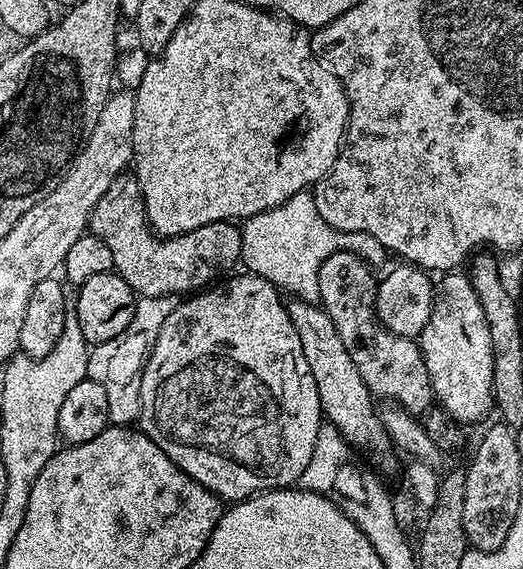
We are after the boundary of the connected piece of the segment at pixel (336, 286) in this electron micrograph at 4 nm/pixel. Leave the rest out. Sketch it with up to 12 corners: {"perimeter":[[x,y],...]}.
{"perimeter":[[354,253],[319,271],[319,304],[371,395],[421,416],[421,348],[376,322],[378,281]]}

